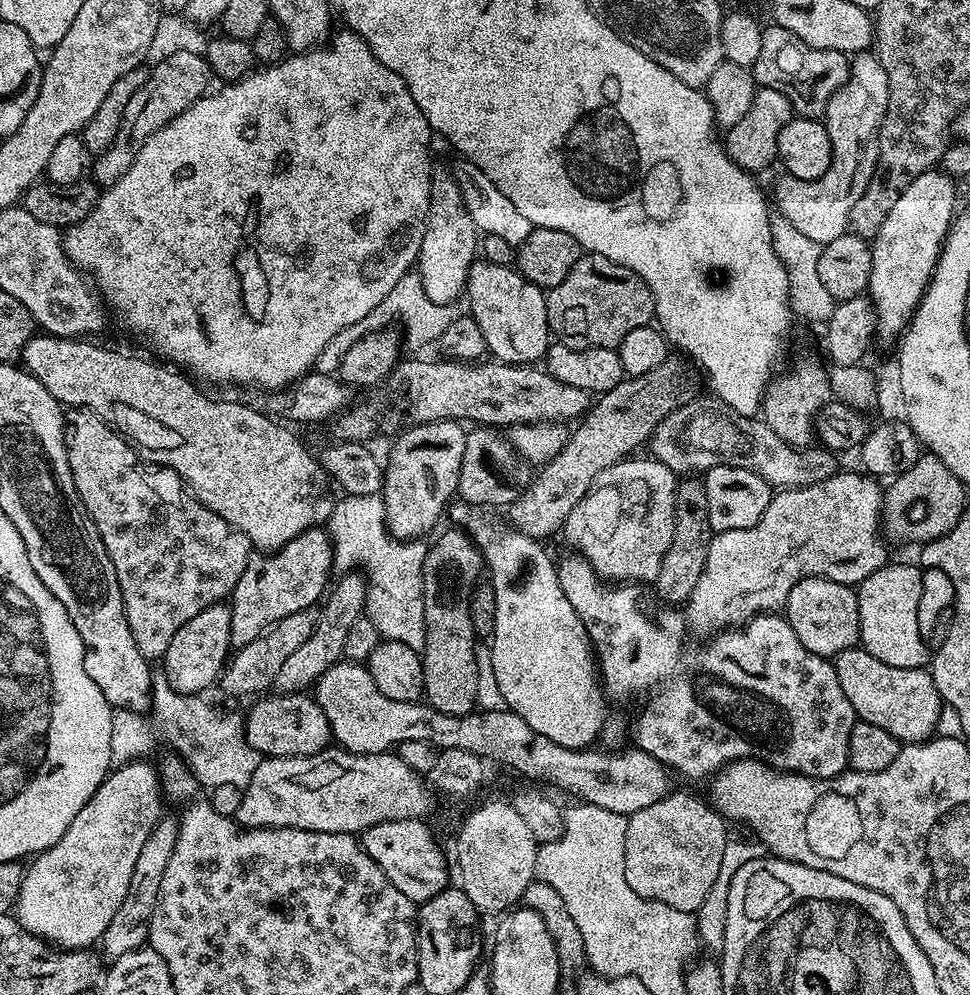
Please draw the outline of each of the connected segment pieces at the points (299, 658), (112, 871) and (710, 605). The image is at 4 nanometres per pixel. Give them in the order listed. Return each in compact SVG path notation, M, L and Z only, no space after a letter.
M348 570L343 573L340 581L331 585L326 599L323 601L324 612L319 613L316 621L316 629L286 658L286 663L282 670L278 670L274 681L274 688L280 694L300 694L305 690L311 689L320 676L337 663L344 655L344 646L346 644L346 630L361 616L364 612L364 599L368 593L366 580L363 575L359 576L359 571Z
M137 758L109 771L56 845L39 853L31 861L33 864L27 865L14 915L28 932L64 950L91 949L104 935L106 926L110 926L110 918L114 918L118 906L122 906L122 898L126 898L126 890L130 890L130 874L134 874L138 853L162 818L160 777L155 767L143 762L143 759Z
M840 470L829 480L817 484L777 491L770 506L766 506L766 514L762 514L754 526L715 533L710 542L710 554L706 554L706 570L702 570L698 586L694 586L686 601L689 622L700 632L716 634L733 626L743 626L754 616L783 609L790 598L790 590L794 590L800 580L824 576L839 584L858 586L867 576L889 563L889 545L880 533L881 485L876 485L879 483L870 475L859 474Z

